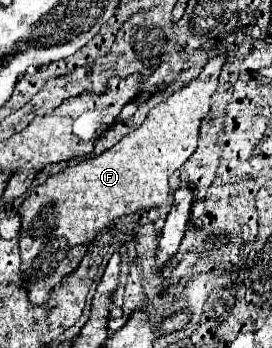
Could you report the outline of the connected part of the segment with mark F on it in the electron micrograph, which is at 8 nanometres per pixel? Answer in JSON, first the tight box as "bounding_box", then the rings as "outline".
{"bounding_box":[20,50,226,304],"outline":[[[226,50],[210,58],[198,78],[154,106],[144,124],[124,136],[116,146],[32,188],[32,194],[20,206],[20,256],[24,286],[28,288],[28,300],[32,300],[32,304],[48,300],[52,288],[78,268],[98,230],[118,216],[166,202],[170,174],[180,168],[198,146],[198,130],[210,112],[210,98],[218,88],[218,76],[226,58]]]}

